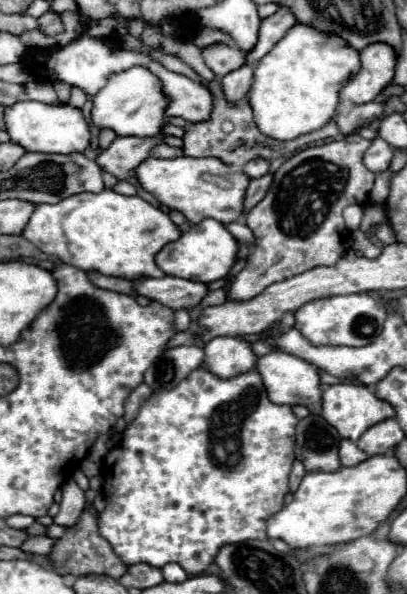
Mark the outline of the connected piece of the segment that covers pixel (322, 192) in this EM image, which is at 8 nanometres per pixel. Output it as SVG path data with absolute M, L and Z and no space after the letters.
M351 133L339 141L303 149L275 171L265 199L245 215L257 243L251 247L245 269L233 279L229 289L231 301L249 301L271 283L339 261L349 249L349 231L345 229L341 211L351 203L369 203L373 189L375 175L363 165L363 153L369 145L369 139Z

